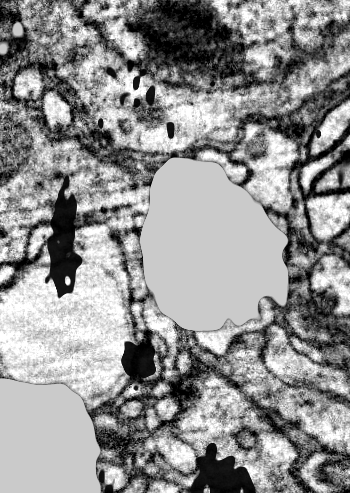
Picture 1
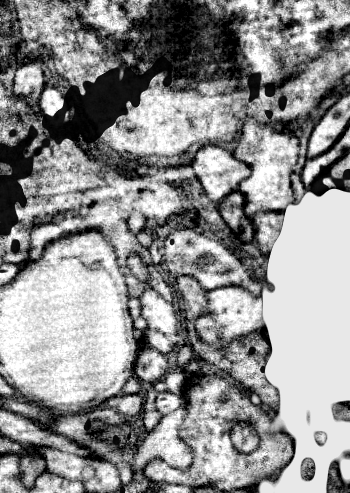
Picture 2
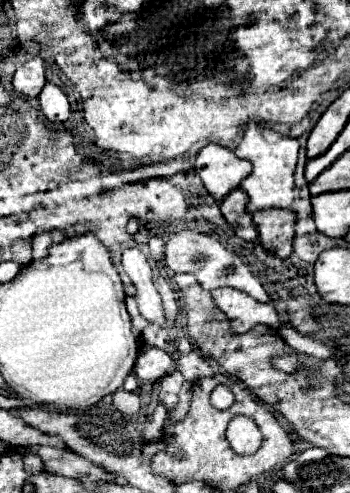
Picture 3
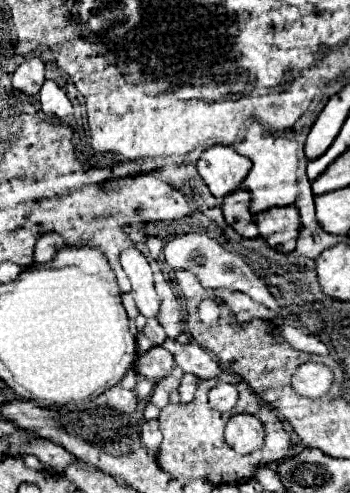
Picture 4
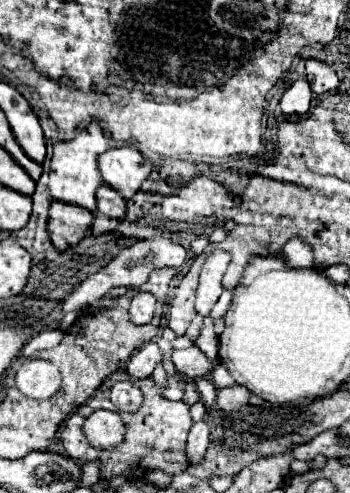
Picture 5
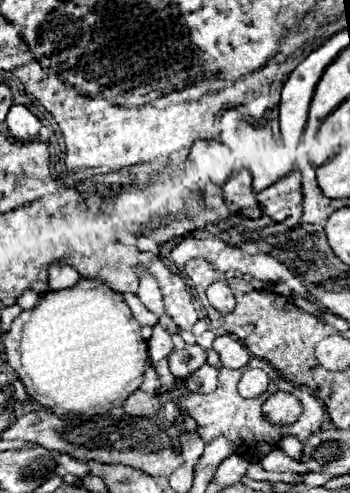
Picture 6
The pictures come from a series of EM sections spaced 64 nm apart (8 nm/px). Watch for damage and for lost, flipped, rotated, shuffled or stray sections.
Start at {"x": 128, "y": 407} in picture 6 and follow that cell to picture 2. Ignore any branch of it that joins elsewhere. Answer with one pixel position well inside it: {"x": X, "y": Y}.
{"x": 129, "y": 404}

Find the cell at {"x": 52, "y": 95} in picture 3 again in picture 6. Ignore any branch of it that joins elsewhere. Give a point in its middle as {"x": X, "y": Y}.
{"x": 24, "y": 125}

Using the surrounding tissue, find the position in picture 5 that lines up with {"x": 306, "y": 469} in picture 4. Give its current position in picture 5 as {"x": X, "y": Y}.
{"x": 43, "y": 469}

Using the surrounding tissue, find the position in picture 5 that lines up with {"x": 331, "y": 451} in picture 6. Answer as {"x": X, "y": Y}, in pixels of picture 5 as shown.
{"x": 60, "y": 475}

